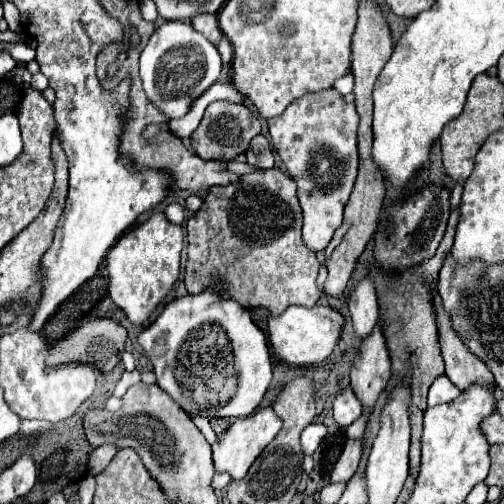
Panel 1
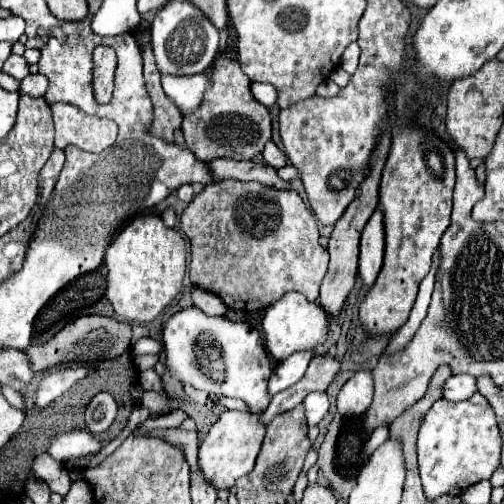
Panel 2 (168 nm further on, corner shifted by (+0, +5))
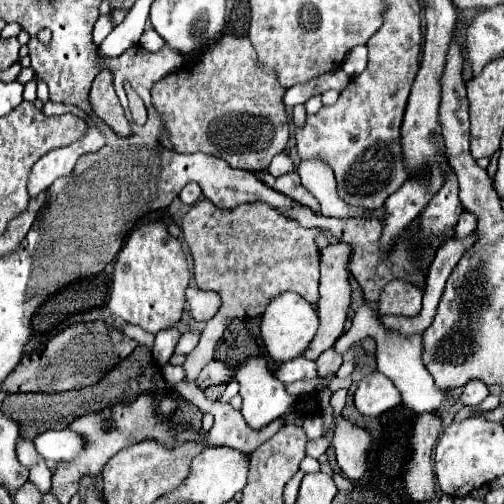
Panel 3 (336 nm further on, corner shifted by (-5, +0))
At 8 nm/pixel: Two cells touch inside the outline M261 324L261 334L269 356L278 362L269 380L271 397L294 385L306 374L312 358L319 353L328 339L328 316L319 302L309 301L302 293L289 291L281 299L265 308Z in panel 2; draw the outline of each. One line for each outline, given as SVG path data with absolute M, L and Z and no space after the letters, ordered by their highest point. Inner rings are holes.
M297 291L285 293L281 299L265 308L263 315L261 334L265 348L269 352L269 356L278 363L284 361L290 355L298 353L298 351L306 351L312 348L320 351L321 346L328 339L329 320L323 309L319 307L319 302L313 303Z
M315 348L298 351L298 353L290 355L284 361L279 362L269 380L270 396L277 395L280 391L284 391L284 389L302 379L306 374L309 363L317 353L319 351Z

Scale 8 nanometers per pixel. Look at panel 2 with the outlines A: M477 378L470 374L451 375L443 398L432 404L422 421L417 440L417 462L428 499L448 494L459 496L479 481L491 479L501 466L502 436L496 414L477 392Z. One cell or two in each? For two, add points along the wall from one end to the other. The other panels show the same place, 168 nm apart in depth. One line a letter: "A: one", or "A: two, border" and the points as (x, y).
A: two, border (476, 391), (470, 398), (463, 400), (453, 401), (443, 398)

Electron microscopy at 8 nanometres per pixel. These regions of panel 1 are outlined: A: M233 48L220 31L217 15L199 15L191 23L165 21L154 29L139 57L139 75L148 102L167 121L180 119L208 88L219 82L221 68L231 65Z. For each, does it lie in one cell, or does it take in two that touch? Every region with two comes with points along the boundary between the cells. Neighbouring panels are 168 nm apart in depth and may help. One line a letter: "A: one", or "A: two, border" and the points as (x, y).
A: two, border (191, 23), (215, 48), (223, 65)

